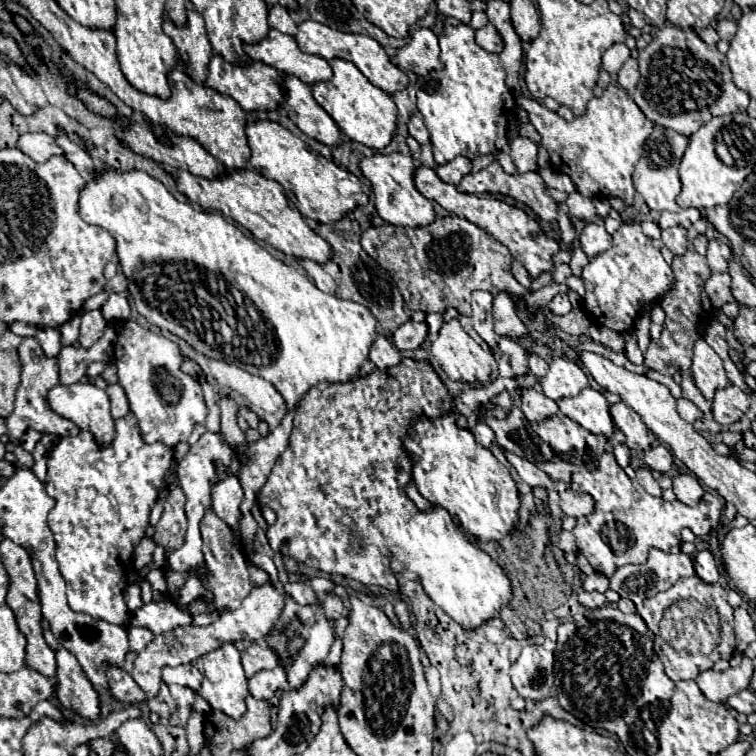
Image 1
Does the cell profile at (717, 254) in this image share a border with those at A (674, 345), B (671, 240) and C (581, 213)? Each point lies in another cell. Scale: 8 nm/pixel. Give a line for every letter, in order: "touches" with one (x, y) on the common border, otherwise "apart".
A: touches (708, 265)
B: apart
C: apart

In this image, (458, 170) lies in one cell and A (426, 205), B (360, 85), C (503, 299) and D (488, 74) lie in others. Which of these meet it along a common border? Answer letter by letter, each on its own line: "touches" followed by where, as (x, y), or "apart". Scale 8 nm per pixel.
A: apart
B: apart
C: apart
D: touches (454, 158)

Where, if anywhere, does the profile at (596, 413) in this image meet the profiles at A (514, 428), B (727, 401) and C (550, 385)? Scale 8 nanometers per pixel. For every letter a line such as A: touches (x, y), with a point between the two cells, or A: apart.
A: touches (580, 425)
B: apart
C: touches (566, 397)

